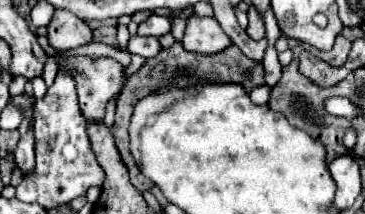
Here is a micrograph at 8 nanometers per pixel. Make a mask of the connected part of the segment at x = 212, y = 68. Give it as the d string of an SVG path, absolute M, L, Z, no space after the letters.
M174 42L172 48L164 48L158 56L154 58L148 58L142 68L132 74L124 88L122 88L122 94L118 98L118 104L116 104L116 120L112 124L112 136L114 136L114 144L122 156L122 162L126 164L128 172L130 172L130 182L140 190L150 190L154 184L152 180L148 180L146 176L140 174L140 170L136 168L134 164L134 158L128 150L128 122L130 122L130 116L132 116L132 110L136 106L136 102L142 98L142 96L148 96L156 86L158 82L162 80L170 80L174 84L178 84L180 88L186 88L186 84L194 84L196 80L218 80L218 82L240 82L246 86L246 90L250 92L254 86L260 86L264 84L264 66L262 64L256 64L254 60L246 58L234 44L230 48L226 48L224 52L218 52L218 54L210 54L210 56L202 56L202 54L196 54L196 52L186 52L184 46L180 42Z

